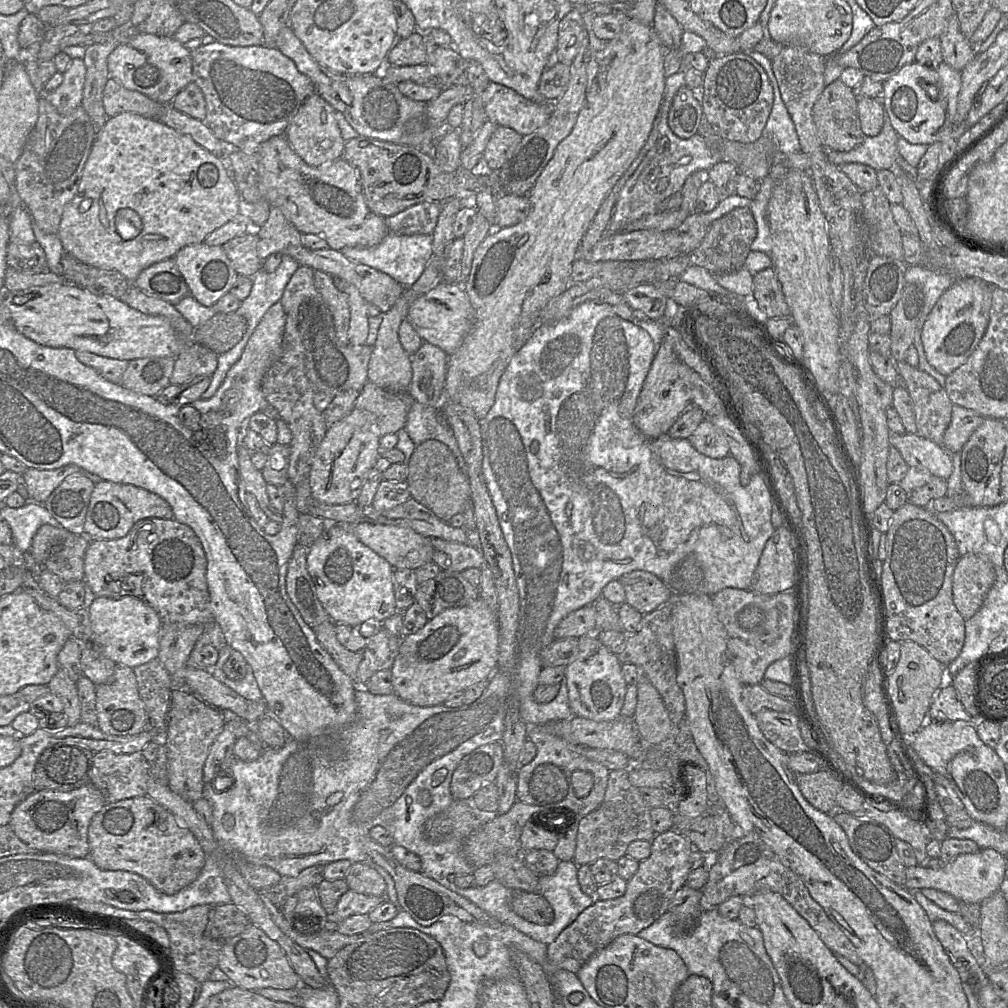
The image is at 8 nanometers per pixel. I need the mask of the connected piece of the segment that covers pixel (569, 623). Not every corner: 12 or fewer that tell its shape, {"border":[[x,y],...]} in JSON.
{"border":[[581,607],[560,621],[556,639],[597,636],[596,610]]}

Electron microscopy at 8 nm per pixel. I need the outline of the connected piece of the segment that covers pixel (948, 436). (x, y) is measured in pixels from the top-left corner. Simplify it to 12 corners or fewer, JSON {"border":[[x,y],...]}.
{"border":[[953,405],[943,437],[949,453],[960,452],[985,418]]}

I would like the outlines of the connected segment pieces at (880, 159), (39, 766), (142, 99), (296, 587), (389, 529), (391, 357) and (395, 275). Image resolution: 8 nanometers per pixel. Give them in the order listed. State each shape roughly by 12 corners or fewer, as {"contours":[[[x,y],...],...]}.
{"contours":[[[884,111],[877,136],[850,151],[826,150],[837,167],[858,163],[890,170],[898,137]],[[75,744],[42,752],[35,792],[70,792],[91,779],[94,752]],[[110,77],[103,91],[107,118],[130,112],[159,119],[165,105]],[[296,544],[286,590],[314,629],[330,617],[307,569],[308,549]],[[373,521],[349,526],[394,569],[432,561],[431,538]],[[405,289],[382,314],[368,380],[408,392],[411,357],[398,329],[417,296]],[[388,233],[371,247],[339,251],[405,288],[433,256],[431,237]]]}

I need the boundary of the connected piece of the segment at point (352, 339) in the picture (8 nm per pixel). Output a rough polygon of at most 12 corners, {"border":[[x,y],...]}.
{"border":[[334,277],[348,297],[348,340],[363,345],[368,336],[366,301],[358,290]]}

